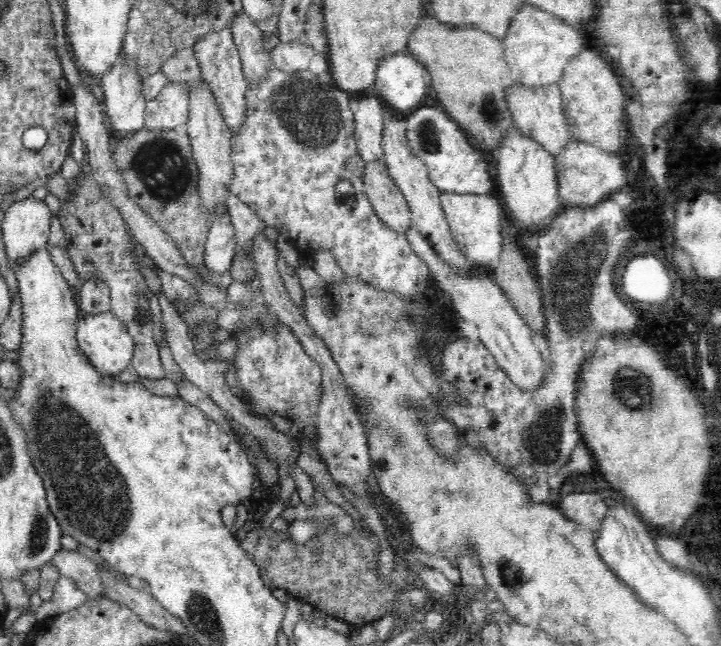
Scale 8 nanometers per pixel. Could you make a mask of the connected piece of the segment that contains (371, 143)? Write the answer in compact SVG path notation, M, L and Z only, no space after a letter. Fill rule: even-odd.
M364 92L358 100L352 102L354 130L353 137L357 142L357 149L367 163L372 159L383 158L382 131L384 121L382 120L381 102L379 94L368 94Z

